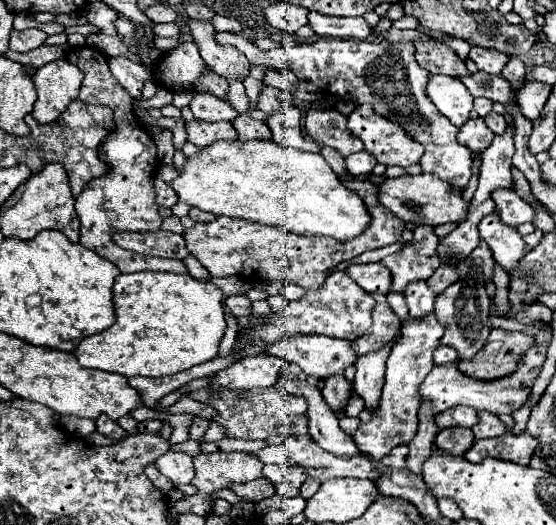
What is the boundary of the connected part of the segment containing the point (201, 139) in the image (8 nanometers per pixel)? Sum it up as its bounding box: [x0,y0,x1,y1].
[185,119,237,147]

